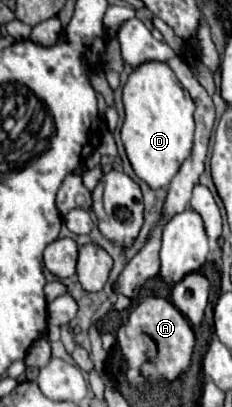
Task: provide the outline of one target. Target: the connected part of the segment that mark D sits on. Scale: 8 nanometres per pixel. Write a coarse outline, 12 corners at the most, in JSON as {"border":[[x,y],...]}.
{"border":[[168,63],[122,91],[134,173],[164,187],[190,155],[194,101]]}

